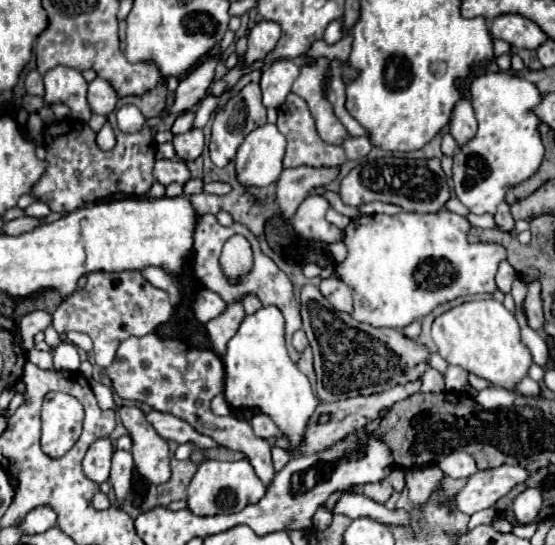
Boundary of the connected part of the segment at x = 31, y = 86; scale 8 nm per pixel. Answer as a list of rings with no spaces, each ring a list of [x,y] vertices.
[[[34,69],[26,75],[26,81],[24,81],[24,87],[26,87],[26,93],[30,95],[38,95],[38,97],[44,97],[44,81],[42,81],[42,75]]]

